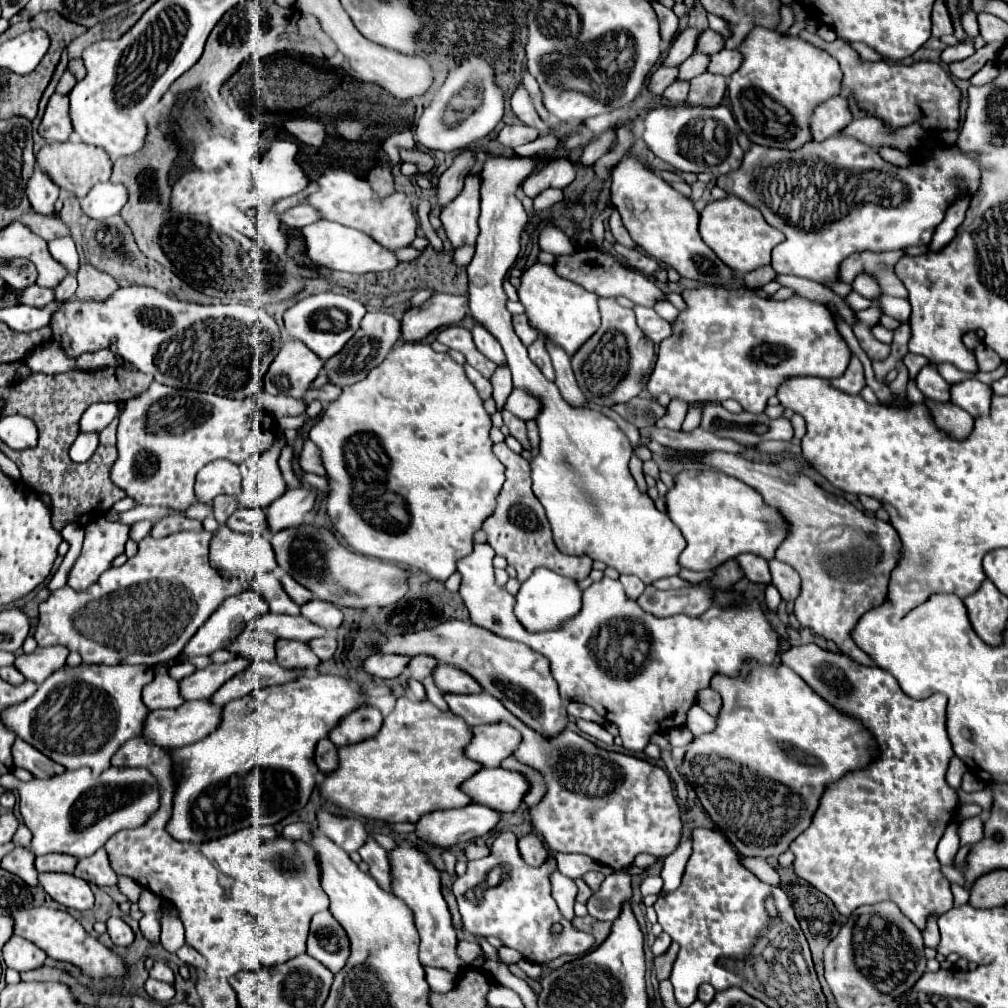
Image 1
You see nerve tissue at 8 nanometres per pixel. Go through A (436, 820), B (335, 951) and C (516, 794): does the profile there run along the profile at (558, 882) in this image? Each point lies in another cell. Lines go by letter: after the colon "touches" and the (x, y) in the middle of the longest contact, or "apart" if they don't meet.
A: apart
B: apart
C: apart

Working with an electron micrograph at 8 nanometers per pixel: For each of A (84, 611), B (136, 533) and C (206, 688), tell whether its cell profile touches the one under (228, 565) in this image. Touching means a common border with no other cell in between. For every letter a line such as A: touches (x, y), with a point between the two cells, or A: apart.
A: touches (209, 560)
B: apart
C: apart

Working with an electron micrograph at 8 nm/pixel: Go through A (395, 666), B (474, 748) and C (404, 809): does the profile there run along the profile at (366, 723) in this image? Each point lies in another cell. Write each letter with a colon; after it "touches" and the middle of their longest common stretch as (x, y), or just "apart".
A: apart
B: apart
C: touches (364, 739)

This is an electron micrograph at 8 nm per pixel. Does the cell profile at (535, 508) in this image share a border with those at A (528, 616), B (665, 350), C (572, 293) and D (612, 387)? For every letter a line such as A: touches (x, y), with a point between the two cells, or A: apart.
A: touches (551, 571)
B: apart
C: apart
D: apart

